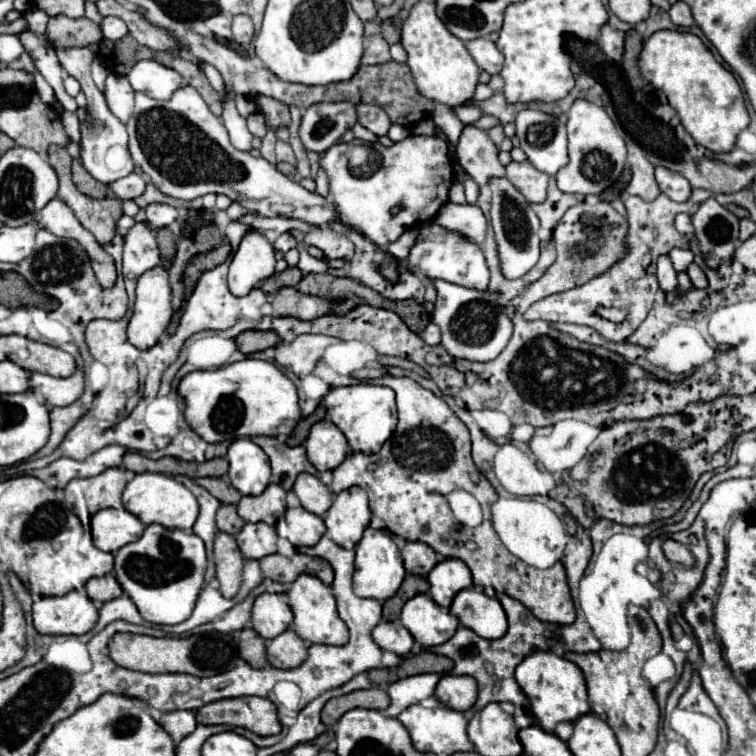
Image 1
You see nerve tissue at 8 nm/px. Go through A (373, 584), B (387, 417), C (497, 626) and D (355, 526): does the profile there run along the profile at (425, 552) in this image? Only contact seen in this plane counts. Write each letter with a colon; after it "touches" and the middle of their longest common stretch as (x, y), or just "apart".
A: touches (403, 561)
B: apart
C: apart
D: apart

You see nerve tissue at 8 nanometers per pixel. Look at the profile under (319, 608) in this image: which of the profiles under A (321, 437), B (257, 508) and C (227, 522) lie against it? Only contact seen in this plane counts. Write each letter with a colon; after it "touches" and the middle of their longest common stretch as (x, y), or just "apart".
A: apart
B: apart
C: apart

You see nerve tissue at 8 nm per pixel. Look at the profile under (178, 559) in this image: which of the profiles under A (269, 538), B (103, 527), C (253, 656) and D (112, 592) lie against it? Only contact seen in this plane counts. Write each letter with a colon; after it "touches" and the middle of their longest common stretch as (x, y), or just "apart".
A: apart
B: touches (130, 542)
C: apart
D: touches (119, 583)

